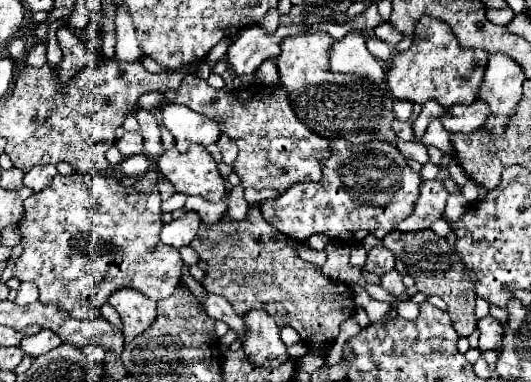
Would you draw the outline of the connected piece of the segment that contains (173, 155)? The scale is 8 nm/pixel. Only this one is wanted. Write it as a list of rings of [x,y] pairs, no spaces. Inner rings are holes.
[[[192,144],[188,153],[180,153],[172,146],[158,159],[158,169],[178,193],[198,195],[208,201],[220,201],[226,195],[224,179],[212,155],[202,145]]]

